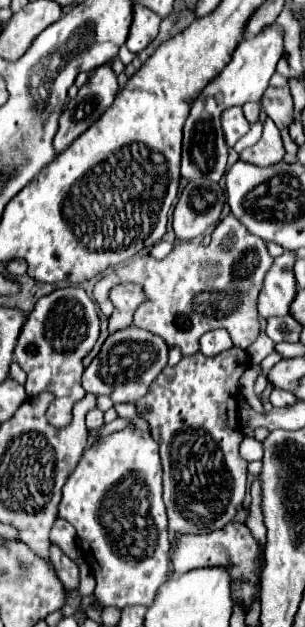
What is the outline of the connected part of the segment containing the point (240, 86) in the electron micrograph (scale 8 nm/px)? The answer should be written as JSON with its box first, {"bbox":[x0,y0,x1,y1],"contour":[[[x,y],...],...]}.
{"bbox":[180,26,282,182],"contour":[[[268,26],[258,36],[242,40],[238,44],[238,50],[234,52],[234,58],[230,60],[230,66],[222,70],[202,90],[198,98],[192,100],[190,116],[184,124],[182,168],[180,168],[184,180],[192,182],[196,178],[208,178],[212,182],[218,182],[222,178],[222,174],[226,172],[226,158],[228,158],[228,146],[224,142],[220,126],[222,110],[228,110],[230,106],[244,106],[248,102],[260,102],[280,58],[282,58],[282,30],[278,30],[276,26]]]}

